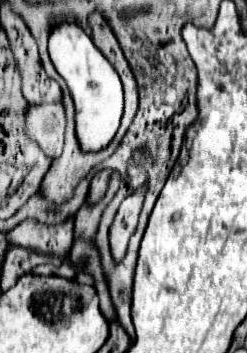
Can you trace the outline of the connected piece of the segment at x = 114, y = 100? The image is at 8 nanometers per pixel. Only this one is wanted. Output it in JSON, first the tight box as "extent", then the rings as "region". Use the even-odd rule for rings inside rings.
{"extent":[48,23,124,153],"region":[[[68,23],[52,29],[48,51],[56,71],[66,81],[76,107],[74,119],[76,119],[76,137],[80,149],[84,153],[98,153],[106,149],[118,133],[122,111],[124,111],[122,81],[118,73],[108,63],[108,59],[98,51],[92,39],[86,33],[82,33],[78,25]]]}

